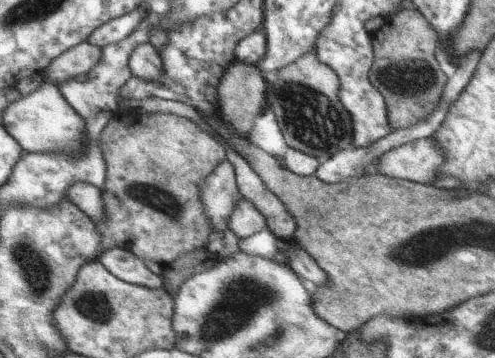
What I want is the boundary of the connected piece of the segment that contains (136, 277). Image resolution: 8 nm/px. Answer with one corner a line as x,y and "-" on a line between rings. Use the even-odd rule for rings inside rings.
114,248
102,254
99,260
112,275
129,284
152,289
166,286
162,275
152,273
148,264
136,257
128,249

